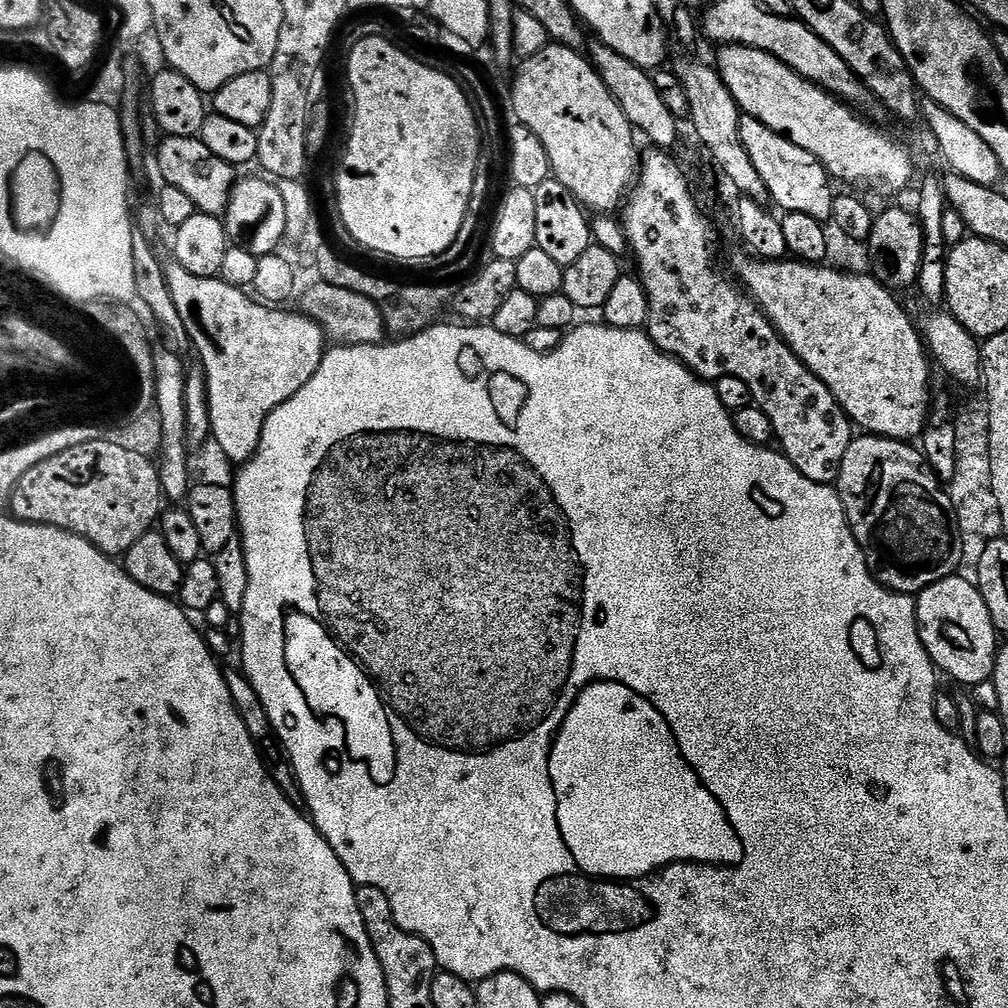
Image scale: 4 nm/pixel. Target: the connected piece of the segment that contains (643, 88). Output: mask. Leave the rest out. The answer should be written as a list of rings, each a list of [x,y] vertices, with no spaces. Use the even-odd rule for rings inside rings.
[[[599,42],[593,43],[591,63],[596,69],[596,73],[602,78],[602,82],[610,90],[610,94],[622,106],[622,114],[632,123],[633,129],[641,137],[648,139],[649,145],[661,150],[672,150],[676,144],[676,139],[680,136],[678,117],[670,114],[670,109],[666,102],[662,102],[662,97],[658,94],[658,86],[655,79],[645,69],[639,68],[634,62],[618,55],[613,48],[607,48]]]

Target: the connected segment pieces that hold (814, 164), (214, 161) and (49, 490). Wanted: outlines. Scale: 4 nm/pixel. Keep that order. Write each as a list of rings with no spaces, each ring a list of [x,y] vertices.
[[[741,115],[740,133],[742,146],[746,146],[746,154],[750,154],[762,182],[766,182],[766,190],[770,190],[772,204],[777,209],[810,214],[810,218],[818,218],[821,222],[831,221],[834,184],[814,154],[802,150],[802,146],[790,142],[782,133],[770,130],[770,126],[753,116]]]
[[[164,136],[161,141],[160,149],[156,152],[161,181],[184,191],[190,197],[190,202],[194,202],[196,211],[220,216],[237,182],[237,169],[222,158],[210,154],[207,146],[195,136]]]
[[[90,441],[82,446],[74,446],[46,462],[38,462],[34,470],[26,470],[10,497],[11,515],[27,524],[45,524],[58,530],[66,530],[89,540],[94,547],[113,558],[123,557],[124,553],[138,542],[162,515],[160,500],[162,493],[157,465],[147,460],[143,452],[128,450],[126,446],[114,442]]]

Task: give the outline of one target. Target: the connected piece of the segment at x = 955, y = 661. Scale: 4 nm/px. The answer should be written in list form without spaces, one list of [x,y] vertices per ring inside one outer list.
[[[953,574],[923,588],[915,597],[916,625],[933,664],[941,673],[971,686],[992,679],[998,651],[998,633],[979,588]]]

